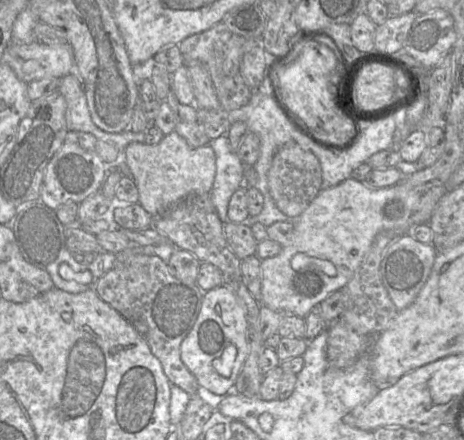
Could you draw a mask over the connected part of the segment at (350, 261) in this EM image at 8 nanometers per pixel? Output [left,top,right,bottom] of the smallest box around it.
[261,177,423,318]

